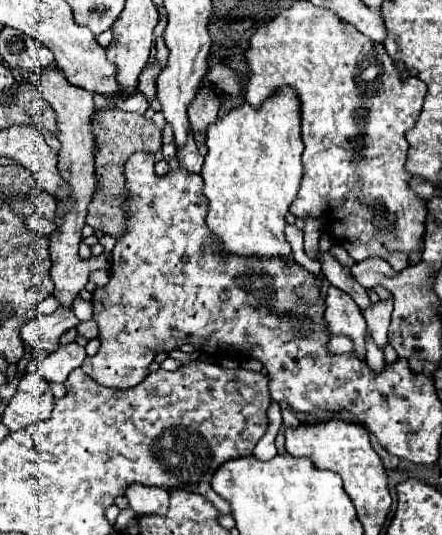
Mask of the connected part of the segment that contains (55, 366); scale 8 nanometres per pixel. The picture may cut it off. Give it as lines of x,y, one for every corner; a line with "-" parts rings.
77,342
61,344
55,352
51,352
43,362
41,362
41,374
49,382
65,382
69,372
73,368
79,368
83,358
85,358
85,348
79,346

